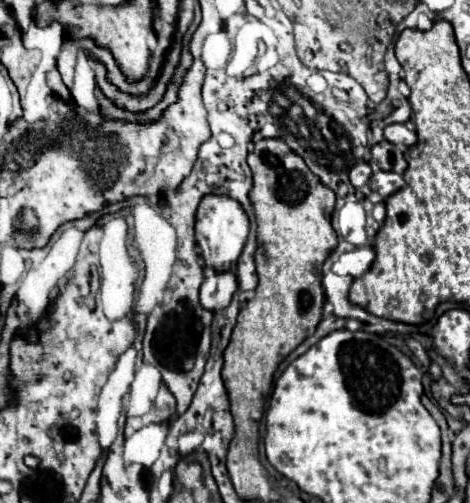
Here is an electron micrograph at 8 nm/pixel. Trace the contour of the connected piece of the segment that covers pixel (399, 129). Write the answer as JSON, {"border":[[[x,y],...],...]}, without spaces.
{"border":[[[388,124],[384,128],[384,138],[390,144],[404,144],[404,146],[412,146],[416,142],[416,134],[410,132],[404,124]]]}

